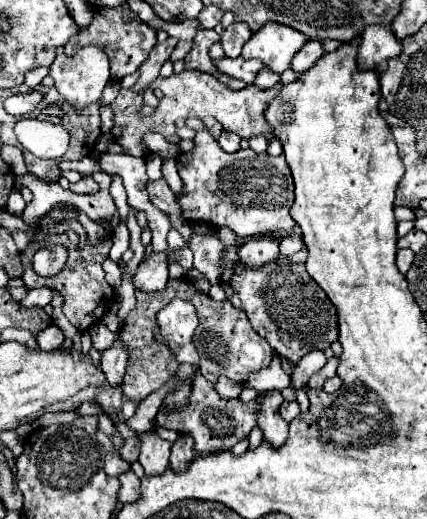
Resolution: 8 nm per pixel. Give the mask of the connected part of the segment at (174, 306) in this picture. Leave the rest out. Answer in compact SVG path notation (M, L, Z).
M172 299L156 319L154 339L164 343L178 363L188 362L198 370L199 355L190 341L198 325L194 305L184 299Z

